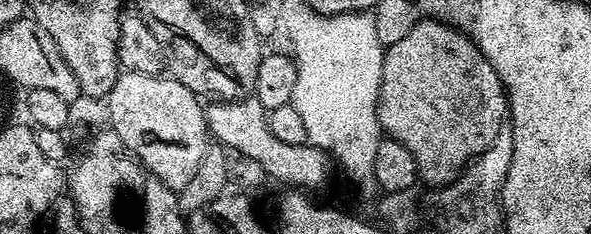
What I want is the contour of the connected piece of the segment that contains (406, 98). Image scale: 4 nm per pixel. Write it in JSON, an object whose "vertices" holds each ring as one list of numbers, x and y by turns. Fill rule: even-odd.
{"vertices":[[418,20,399,44,391,44,385,51,377,115,382,131,399,140,415,156,420,181,440,188,457,179,474,158,491,148,507,122,507,95,495,68,467,35,446,22]]}

